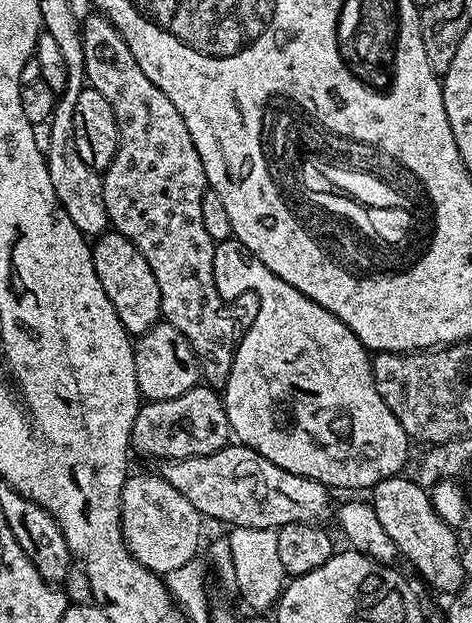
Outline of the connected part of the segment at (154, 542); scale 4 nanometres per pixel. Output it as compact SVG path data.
M157 473L128 474L121 493L121 521L131 556L160 577L166 577L173 569L181 569L181 565L200 554L199 534L205 524L204 516Z

